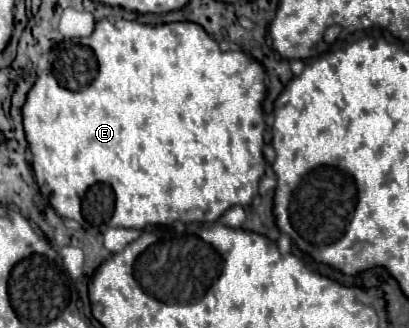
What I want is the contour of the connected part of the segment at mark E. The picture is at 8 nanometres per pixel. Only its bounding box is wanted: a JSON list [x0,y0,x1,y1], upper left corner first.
[22,20,264,232]

